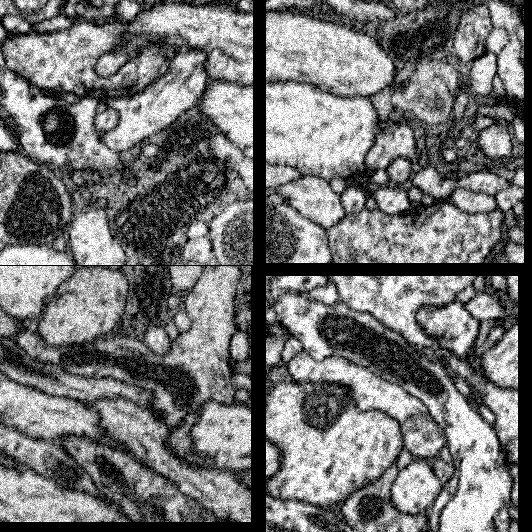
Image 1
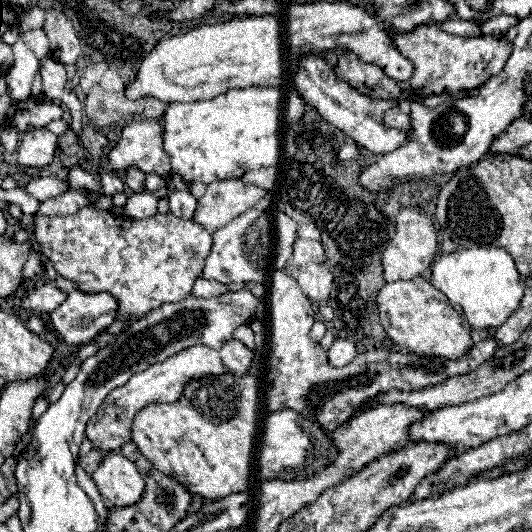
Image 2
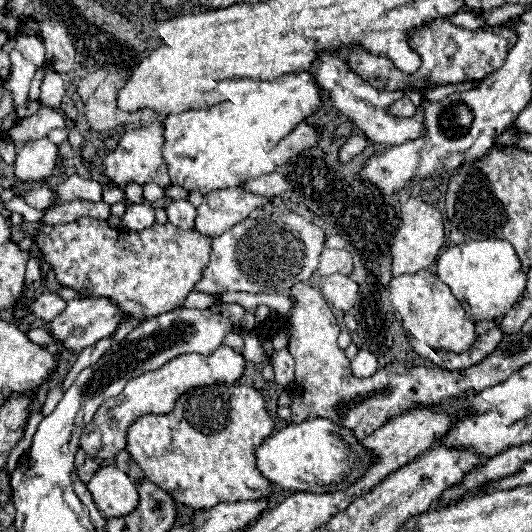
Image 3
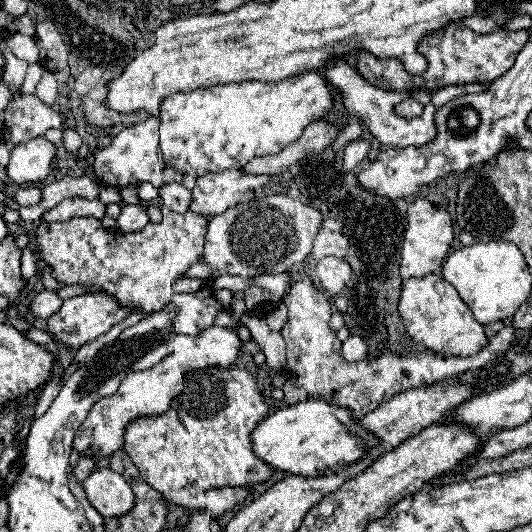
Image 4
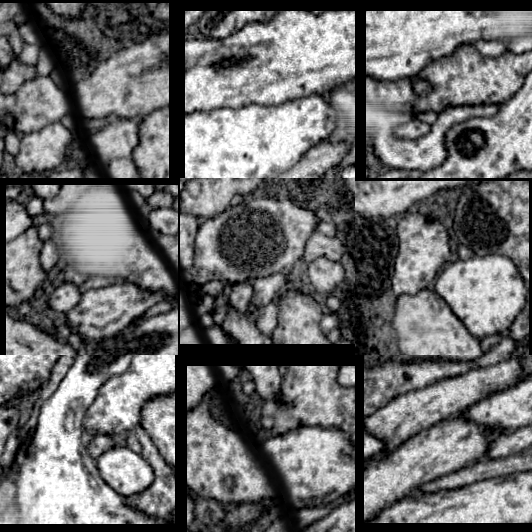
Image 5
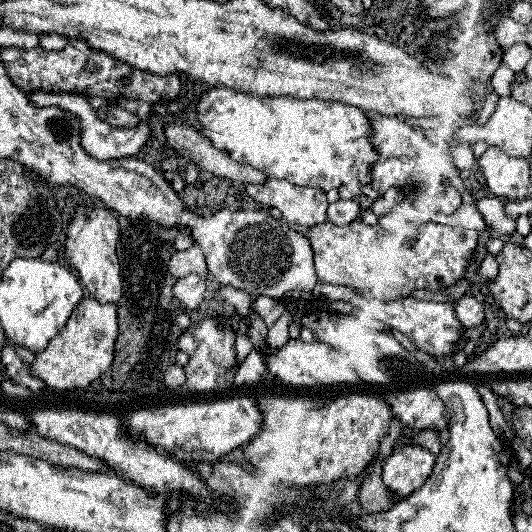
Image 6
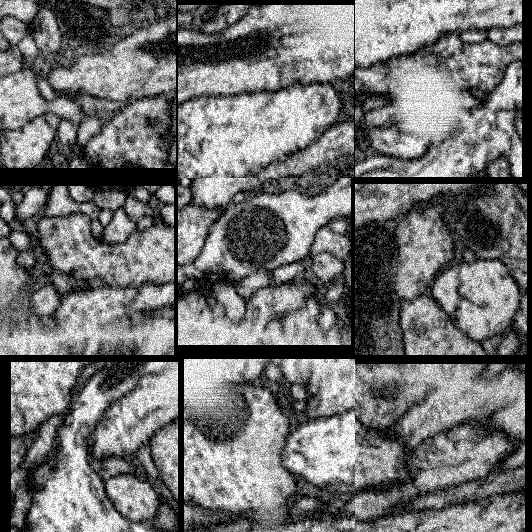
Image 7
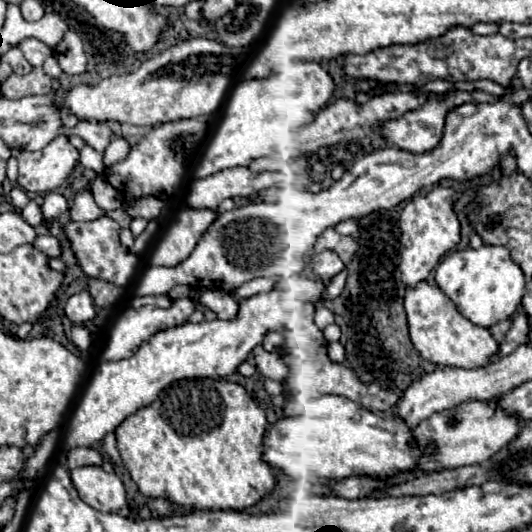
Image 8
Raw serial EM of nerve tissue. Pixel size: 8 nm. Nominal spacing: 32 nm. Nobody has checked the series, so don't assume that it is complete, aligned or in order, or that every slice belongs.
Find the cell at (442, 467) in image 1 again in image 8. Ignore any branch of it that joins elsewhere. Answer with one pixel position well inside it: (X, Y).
(77, 458)

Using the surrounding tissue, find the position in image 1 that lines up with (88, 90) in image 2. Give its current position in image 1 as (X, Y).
(446, 86)

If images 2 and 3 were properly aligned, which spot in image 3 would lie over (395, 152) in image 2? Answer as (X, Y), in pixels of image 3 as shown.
(402, 143)

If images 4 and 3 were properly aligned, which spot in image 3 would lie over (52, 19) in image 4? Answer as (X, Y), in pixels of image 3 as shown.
(59, 20)

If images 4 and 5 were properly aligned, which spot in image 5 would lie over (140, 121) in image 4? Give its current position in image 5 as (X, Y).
(111, 124)

